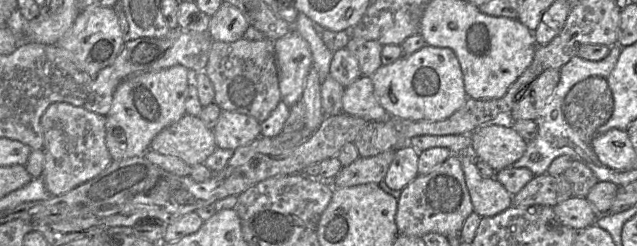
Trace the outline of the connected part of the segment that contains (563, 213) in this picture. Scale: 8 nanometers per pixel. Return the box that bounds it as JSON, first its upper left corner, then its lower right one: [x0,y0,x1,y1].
[553,197,598,230]

